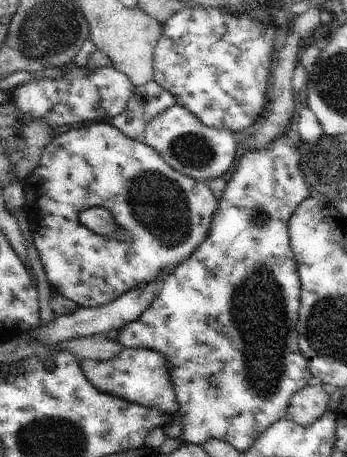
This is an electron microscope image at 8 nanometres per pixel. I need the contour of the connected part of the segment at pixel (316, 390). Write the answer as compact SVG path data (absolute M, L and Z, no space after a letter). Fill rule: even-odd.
M311 383L304 386L290 398L288 416L300 426L314 424L326 412L330 400L327 391L327 387L322 384Z

